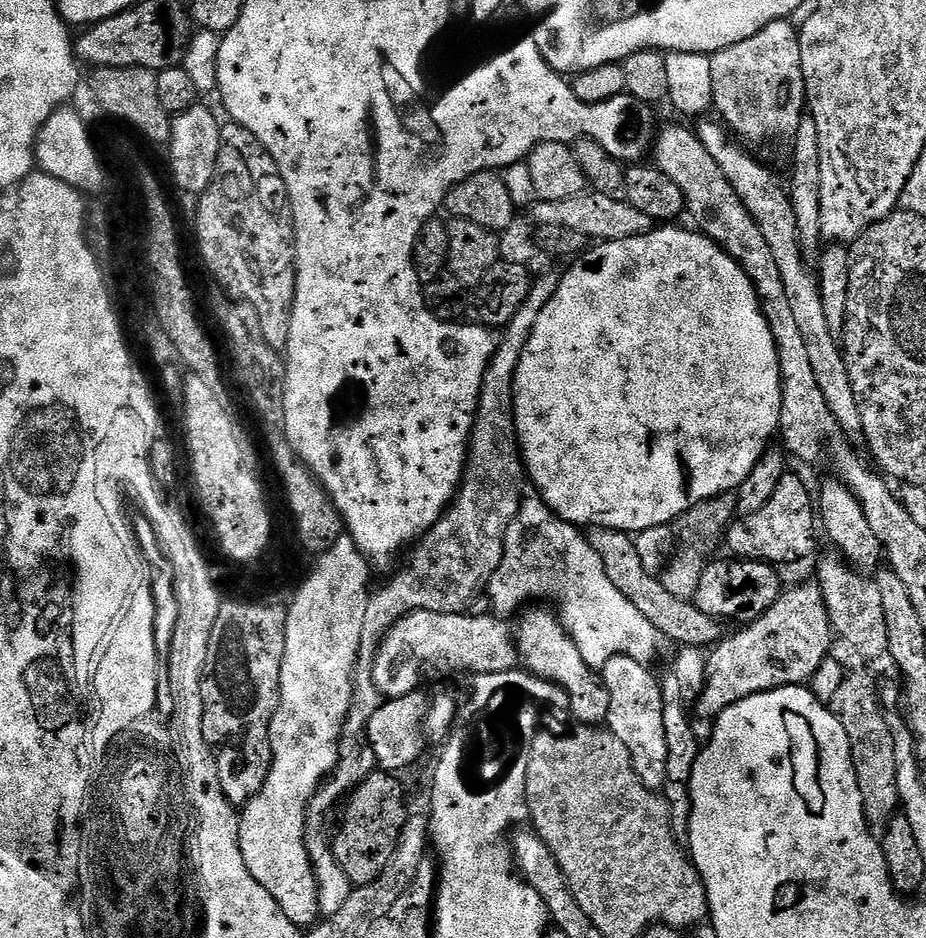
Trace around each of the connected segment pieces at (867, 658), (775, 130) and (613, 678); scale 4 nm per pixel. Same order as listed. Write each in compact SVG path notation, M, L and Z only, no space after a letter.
M839 555L820 556L815 572L815 583L819 585L825 600L829 621L837 637L840 636L864 659L863 667L873 677L897 675L894 654L890 652L890 634L886 630L886 613L882 610L882 597L878 594L875 579L861 574L849 566Z
M791 19L770 22L770 26L758 30L758 34L734 46L726 46L711 53L710 78L714 82L712 103L715 111L720 111L719 119L737 137L745 136L748 140L772 140L775 136L792 138L798 130L800 119L806 112L806 97L800 34L797 25L793 24Z
M615 656L602 669L602 679L610 696L606 727L630 752L634 774L653 790L663 789L666 782L666 734L670 724L664 721L664 692L653 669L629 656Z

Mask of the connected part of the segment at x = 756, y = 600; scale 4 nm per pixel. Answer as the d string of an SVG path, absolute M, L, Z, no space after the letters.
M713 559L705 567L698 584L694 603L702 614L710 614L718 622L725 622L731 616L742 620L740 622L751 622L766 614L778 602L782 583L779 571L773 565L764 564L761 560L720 559Z

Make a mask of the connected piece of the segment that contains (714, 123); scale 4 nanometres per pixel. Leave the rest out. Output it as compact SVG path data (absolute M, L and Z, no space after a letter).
M704 118L695 125L697 138L706 146L710 158L718 162L718 170L726 174L726 182L734 186L734 194L742 198L742 206L750 210L750 218L758 222L758 230L762 230L762 238L770 245L774 263L782 274L782 282L786 289L794 319L800 327L802 338L806 341L806 350L810 357L810 364L814 366L814 378L826 397L826 406L830 406L830 414L838 422L838 426L848 437L849 441L864 440L862 413L858 411L858 398L854 398L854 386L850 386L850 374L846 370L844 353L838 339L830 332L826 322L825 307L822 306L822 290L815 271L808 269L809 261L799 246L798 223L794 216L794 206L791 205L789 189L767 168L754 160L744 148L735 144L737 141L730 135L729 129L719 119Z

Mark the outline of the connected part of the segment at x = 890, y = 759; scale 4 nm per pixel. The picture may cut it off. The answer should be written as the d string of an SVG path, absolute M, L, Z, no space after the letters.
M849 671L845 675L842 686L838 686L838 694L834 694L830 704L840 717L842 730L846 730L850 738L852 765L858 778L858 790L862 790L864 821L868 824L868 831L883 834L901 807L896 747L894 734L890 734L888 716L880 709L880 696L876 693L877 681L867 671L859 671Z

